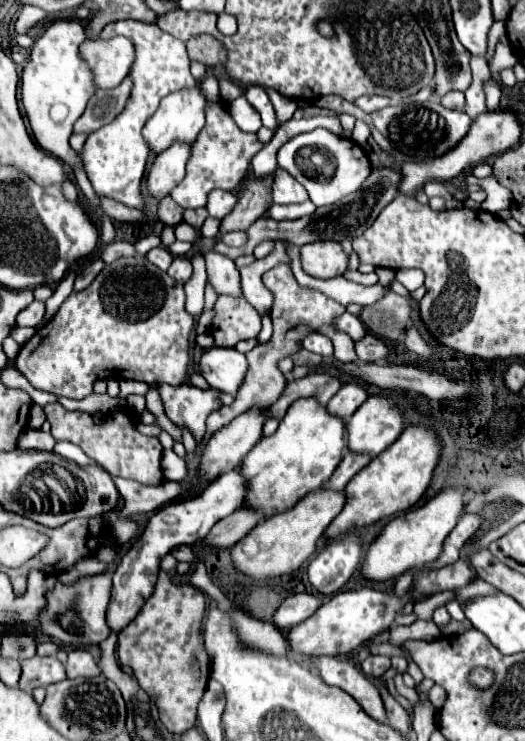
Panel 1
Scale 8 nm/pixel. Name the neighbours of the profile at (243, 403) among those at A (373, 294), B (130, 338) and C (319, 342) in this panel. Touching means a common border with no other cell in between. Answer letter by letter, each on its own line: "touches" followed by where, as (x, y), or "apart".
A: touches (313, 288)
B: apart
C: touches (321, 334)

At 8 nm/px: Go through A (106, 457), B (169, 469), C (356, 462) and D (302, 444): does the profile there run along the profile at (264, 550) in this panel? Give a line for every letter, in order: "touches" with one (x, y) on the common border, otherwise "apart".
A: apart
B: apart
C: touches (334, 489)
D: touches (295, 503)

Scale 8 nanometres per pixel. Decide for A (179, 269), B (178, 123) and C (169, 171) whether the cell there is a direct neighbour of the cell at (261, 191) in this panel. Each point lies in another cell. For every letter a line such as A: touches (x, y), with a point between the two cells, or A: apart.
A: apart
B: apart
C: apart

